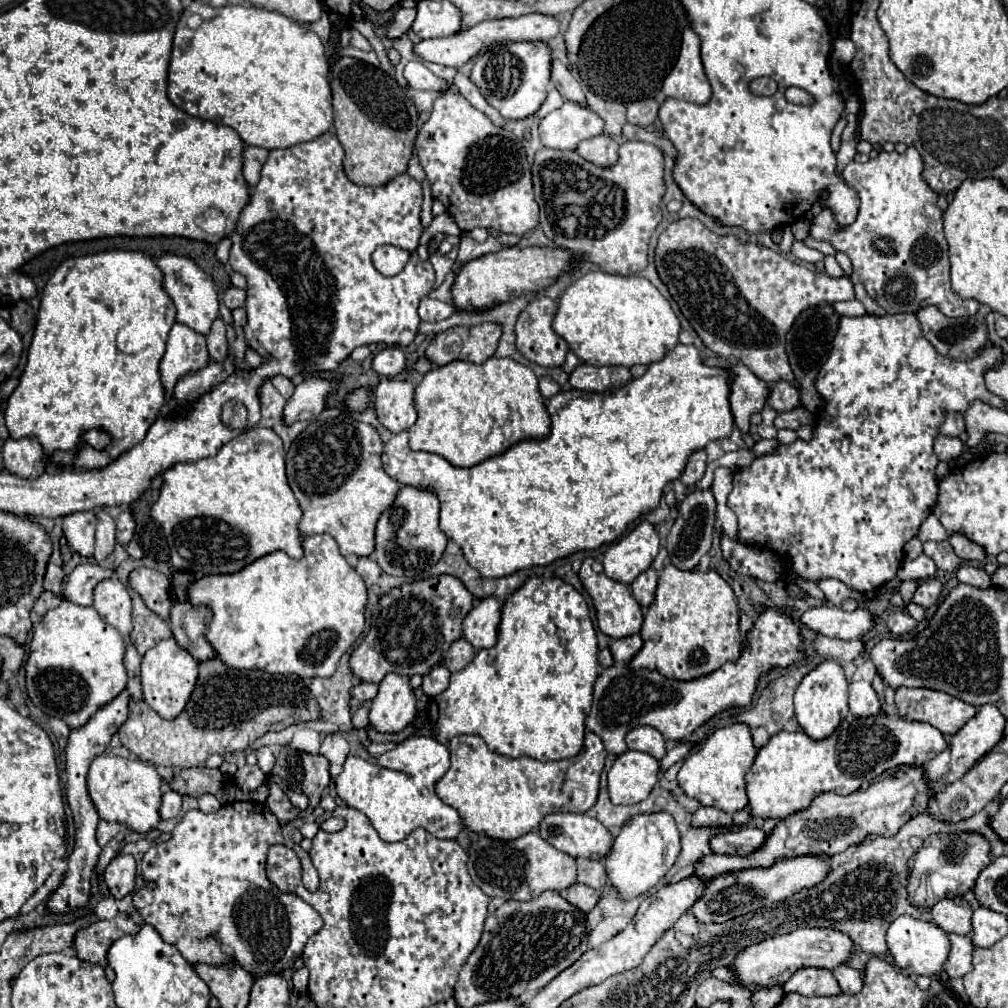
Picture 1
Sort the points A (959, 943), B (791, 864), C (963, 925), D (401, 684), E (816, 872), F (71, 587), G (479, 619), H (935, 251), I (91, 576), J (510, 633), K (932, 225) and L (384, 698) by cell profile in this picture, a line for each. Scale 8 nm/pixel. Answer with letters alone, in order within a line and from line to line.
A
B E
C
D L
F I
G
H K
J

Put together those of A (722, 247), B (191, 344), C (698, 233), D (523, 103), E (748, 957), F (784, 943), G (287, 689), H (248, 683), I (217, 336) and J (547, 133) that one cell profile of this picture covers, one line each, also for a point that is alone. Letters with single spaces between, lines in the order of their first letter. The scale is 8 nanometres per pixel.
A C
B
D
E F
G H
I
J

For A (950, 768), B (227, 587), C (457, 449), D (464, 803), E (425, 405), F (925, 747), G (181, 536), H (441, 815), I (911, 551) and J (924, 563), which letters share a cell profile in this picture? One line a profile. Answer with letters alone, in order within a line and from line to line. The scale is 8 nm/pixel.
A
B
C E
D
F
G
H
I
J

